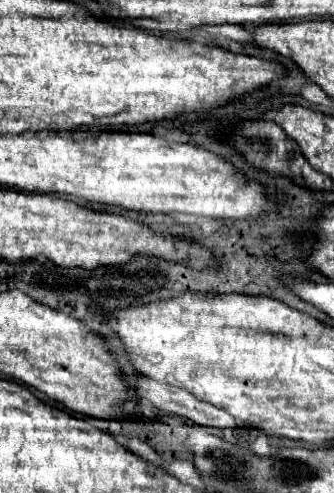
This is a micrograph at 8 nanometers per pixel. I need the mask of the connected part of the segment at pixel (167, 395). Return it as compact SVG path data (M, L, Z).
M148 377L138 379L138 395L148 399L156 409L160 409L168 415L184 417L196 425L222 427L222 429L244 427L244 425L236 423L236 419L232 419L232 415L214 407L212 403L204 403L180 387L168 387L164 383L156 383L154 379L148 379Z

